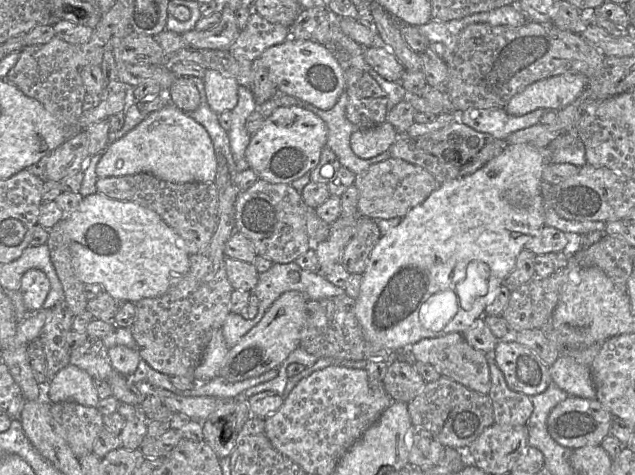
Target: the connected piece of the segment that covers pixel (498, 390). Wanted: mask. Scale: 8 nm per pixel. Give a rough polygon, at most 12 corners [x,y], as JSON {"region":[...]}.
{"region":[[487,354],[494,423],[527,424],[533,403],[512,391]]}

